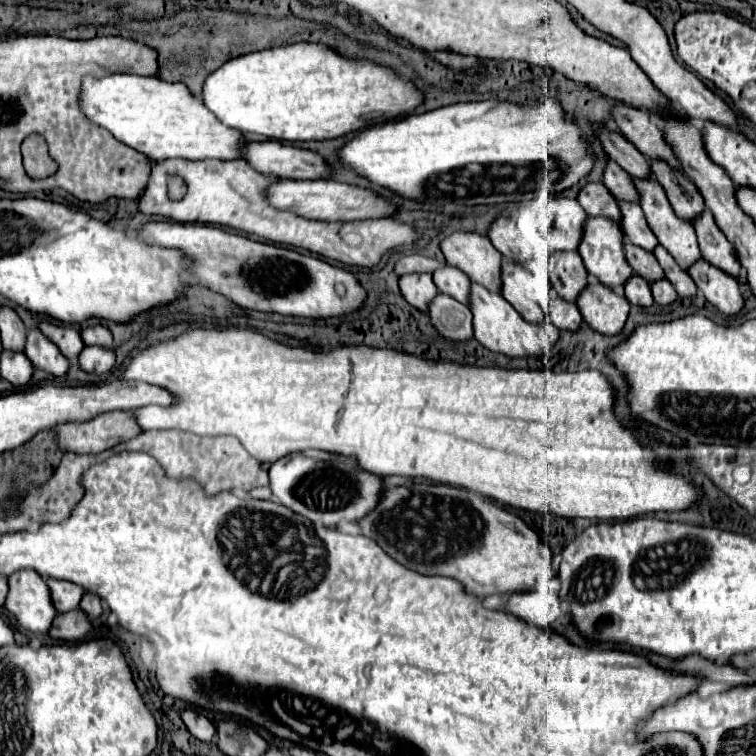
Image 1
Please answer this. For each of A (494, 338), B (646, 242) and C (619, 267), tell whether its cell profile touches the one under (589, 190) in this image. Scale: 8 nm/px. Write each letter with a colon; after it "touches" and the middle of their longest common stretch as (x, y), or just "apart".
A: apart
B: touches (618, 210)
C: touches (603, 216)

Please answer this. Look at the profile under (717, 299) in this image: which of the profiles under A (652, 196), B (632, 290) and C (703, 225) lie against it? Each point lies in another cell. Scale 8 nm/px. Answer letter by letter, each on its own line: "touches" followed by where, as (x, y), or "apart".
A: touches (693, 262)
B: apart
C: touches (718, 267)

